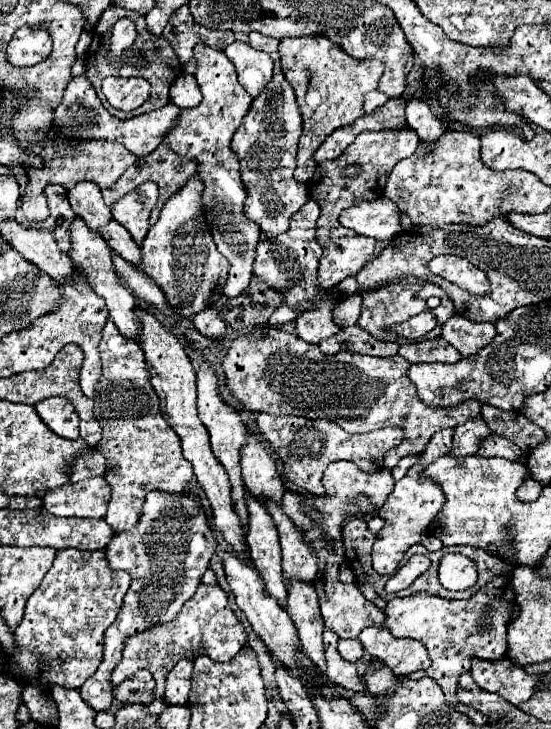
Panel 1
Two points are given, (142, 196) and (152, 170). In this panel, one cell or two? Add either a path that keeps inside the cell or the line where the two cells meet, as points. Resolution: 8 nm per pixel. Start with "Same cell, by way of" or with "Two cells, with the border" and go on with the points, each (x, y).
Two cells, with the border (143, 183), (147, 181), (152, 181), (159, 186), (159, 198), (156, 202), (156, 205), (154, 206), (154, 209), (152, 210), (149, 219), (151, 225)

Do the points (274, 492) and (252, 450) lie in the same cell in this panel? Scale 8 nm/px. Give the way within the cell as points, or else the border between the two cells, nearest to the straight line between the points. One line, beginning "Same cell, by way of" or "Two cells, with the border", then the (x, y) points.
Same cell, by way of (263, 471)

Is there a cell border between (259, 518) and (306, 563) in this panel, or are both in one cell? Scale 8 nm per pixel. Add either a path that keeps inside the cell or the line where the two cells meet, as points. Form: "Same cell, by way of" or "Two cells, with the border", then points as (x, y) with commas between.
Two cells, with the border (265, 503), (266, 510), (272, 517), (276, 530), (278, 530), (282, 555), (281, 567), (286, 582)

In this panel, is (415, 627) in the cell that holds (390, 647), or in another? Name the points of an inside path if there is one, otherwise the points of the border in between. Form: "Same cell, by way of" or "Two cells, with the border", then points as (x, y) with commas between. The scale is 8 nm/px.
Two cells, with the border (385, 624), (386, 628), (396, 638), (418, 640), (428, 650), (431, 666), (427, 670), (408, 674), (403, 678)

